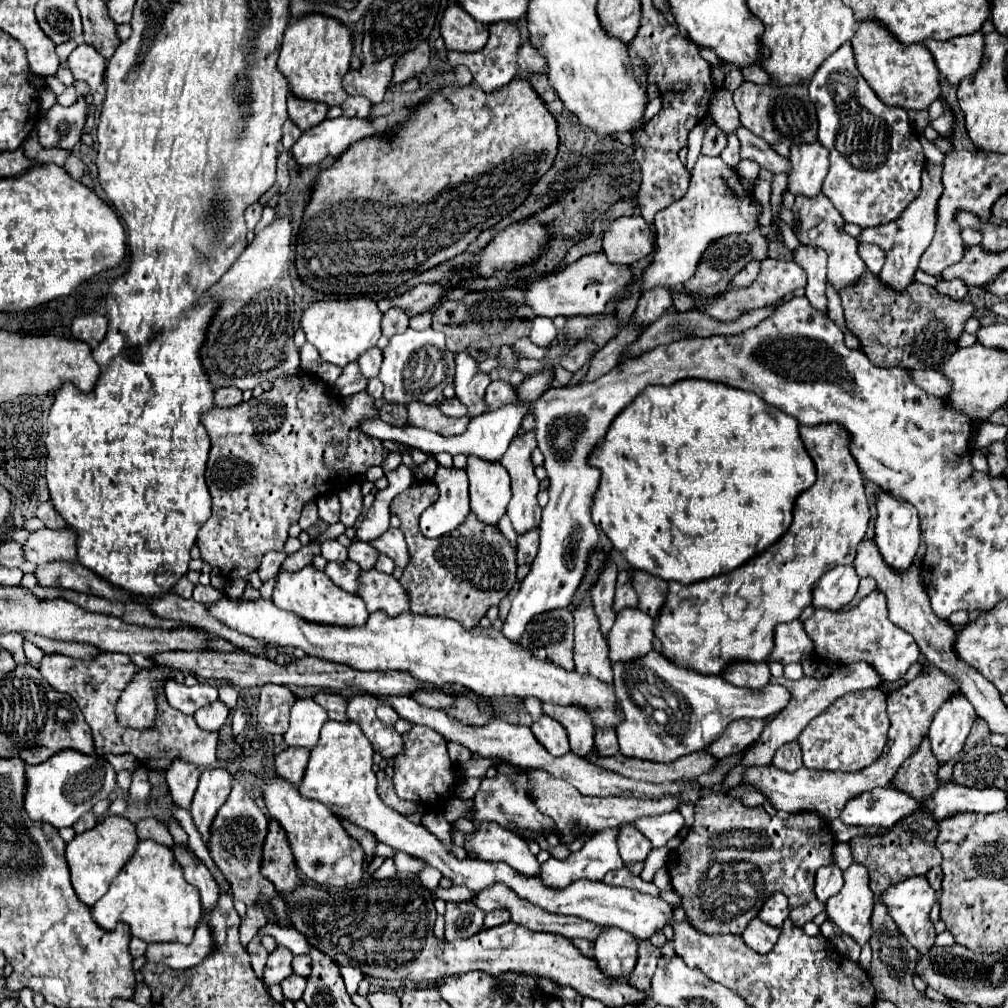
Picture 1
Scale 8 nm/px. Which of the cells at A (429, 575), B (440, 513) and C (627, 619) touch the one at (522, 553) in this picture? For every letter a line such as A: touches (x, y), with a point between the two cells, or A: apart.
A: touches (515, 557)
B: apart
C: apart

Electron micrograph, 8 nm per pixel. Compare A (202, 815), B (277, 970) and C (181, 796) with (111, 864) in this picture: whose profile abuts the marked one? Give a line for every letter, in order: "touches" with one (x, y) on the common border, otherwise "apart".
A: apart
B: apart
C: apart

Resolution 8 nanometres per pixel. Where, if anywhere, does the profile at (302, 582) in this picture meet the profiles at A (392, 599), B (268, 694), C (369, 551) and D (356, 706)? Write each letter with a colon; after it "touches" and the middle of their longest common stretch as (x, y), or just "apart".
A: touches (364, 602)
B: apart
C: apart
D: apart

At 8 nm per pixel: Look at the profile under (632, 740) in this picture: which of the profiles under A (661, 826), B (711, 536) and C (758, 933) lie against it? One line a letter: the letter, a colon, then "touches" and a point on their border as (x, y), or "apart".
A: apart
B: apart
C: apart

